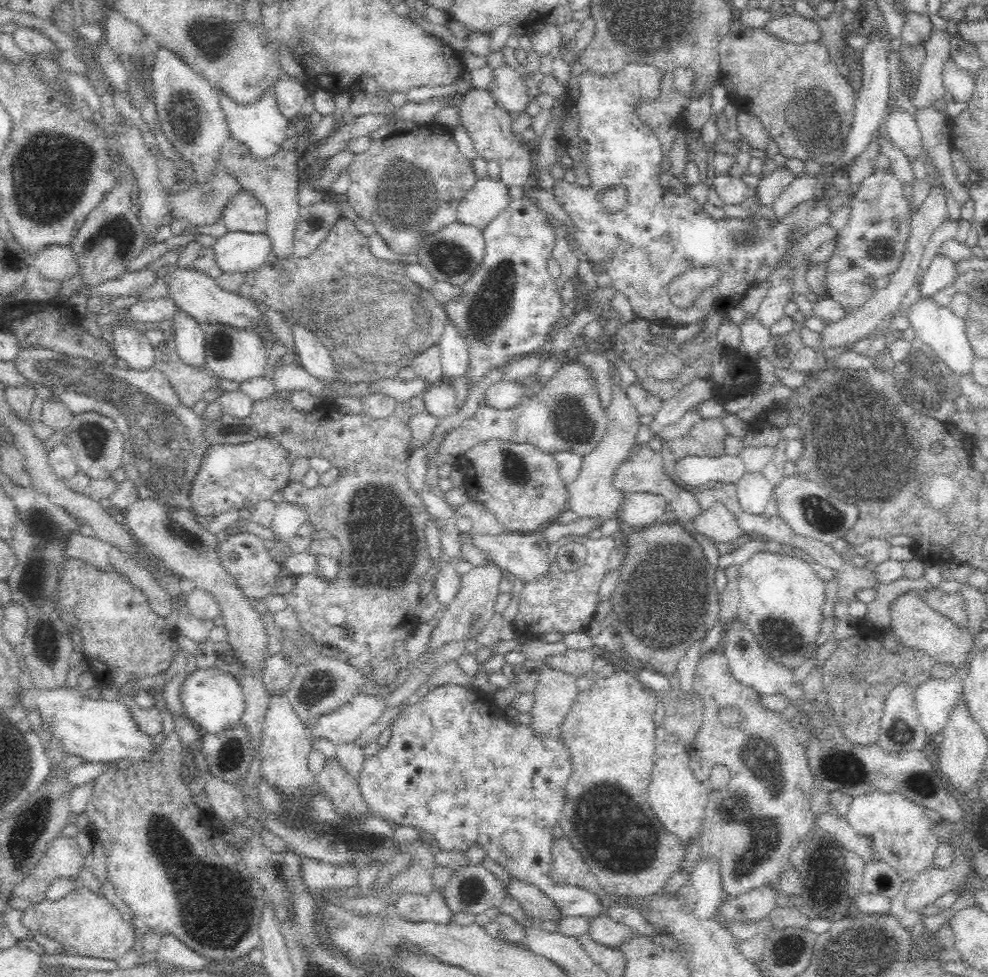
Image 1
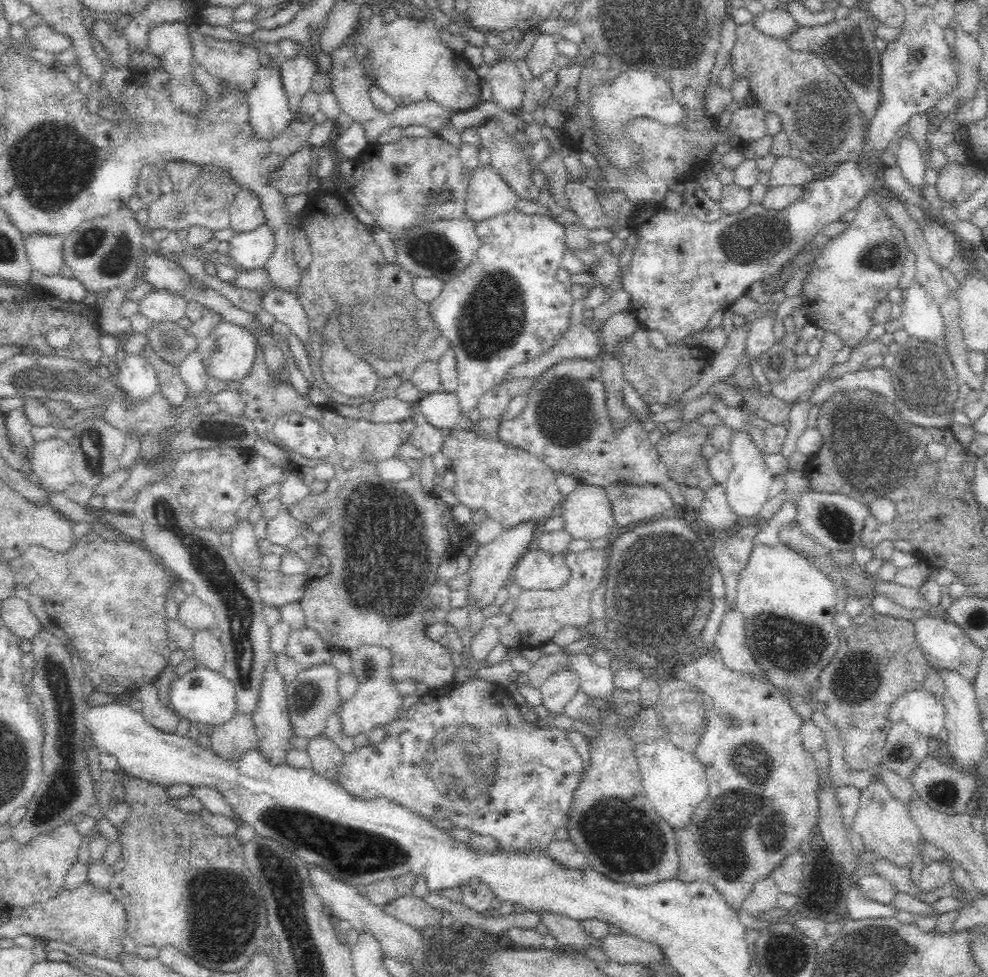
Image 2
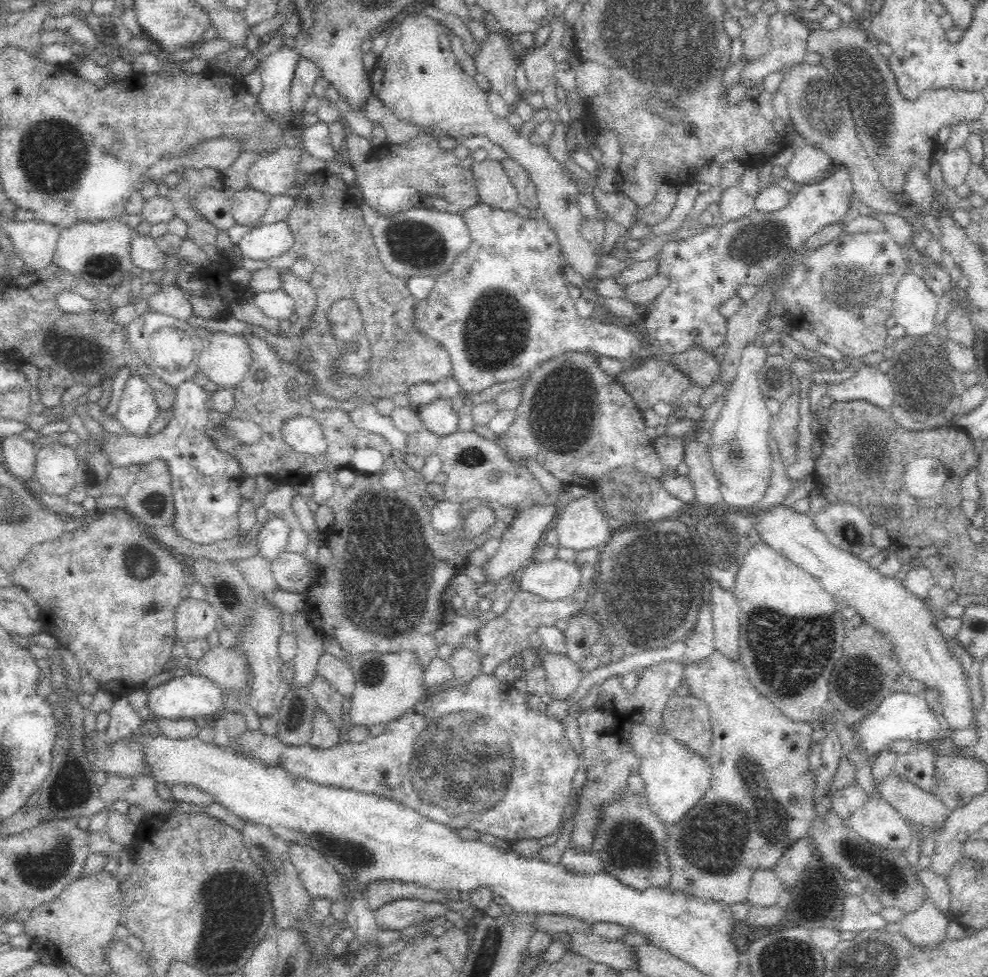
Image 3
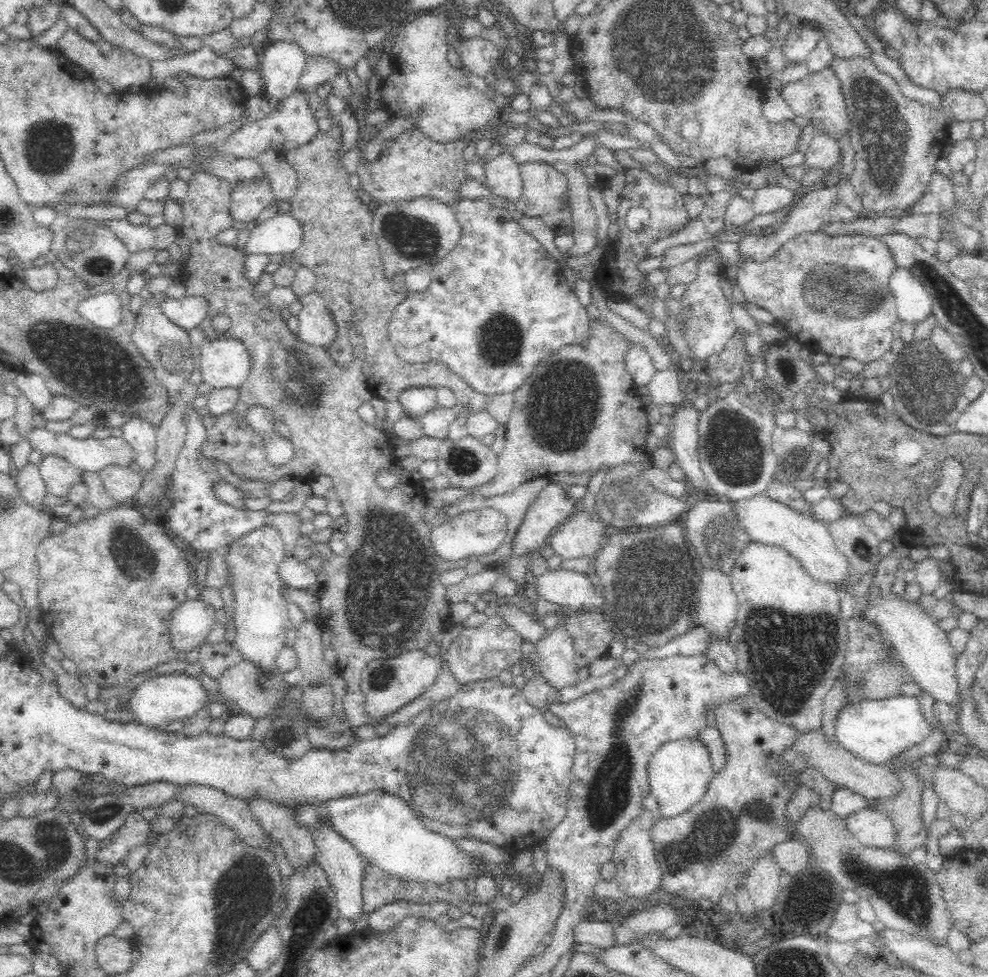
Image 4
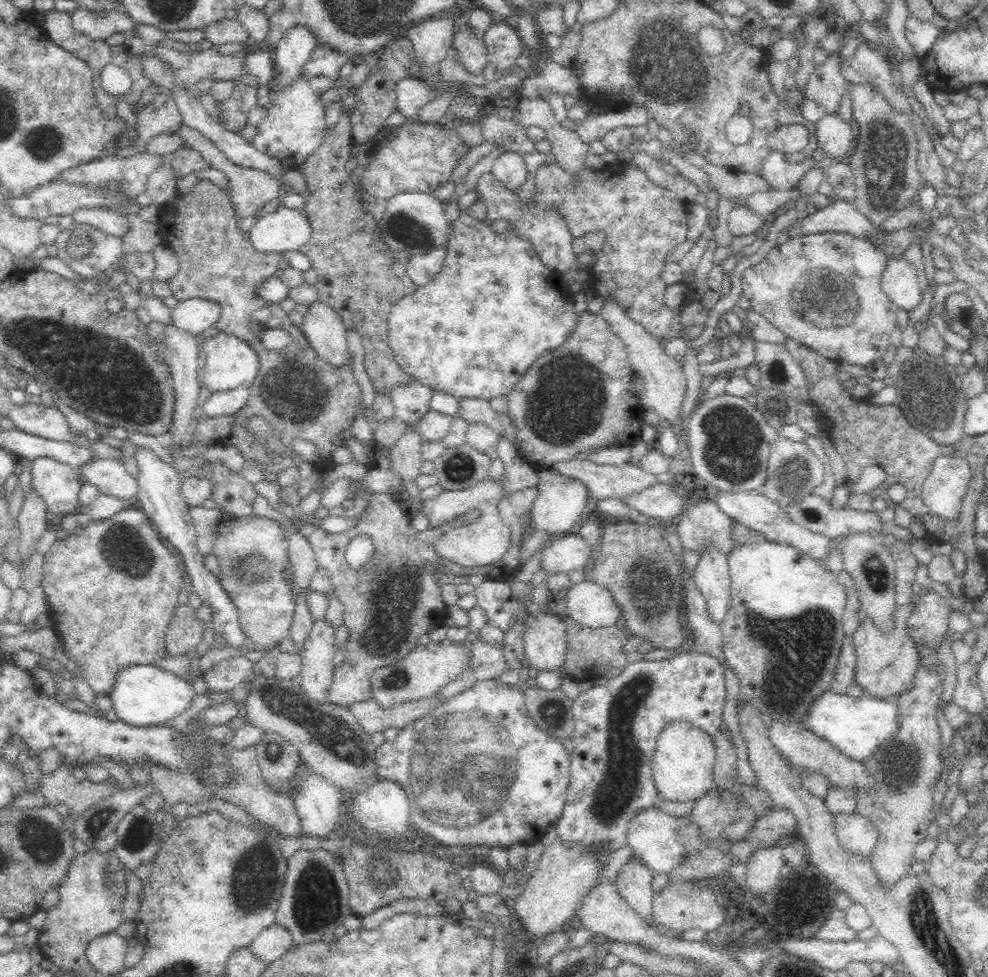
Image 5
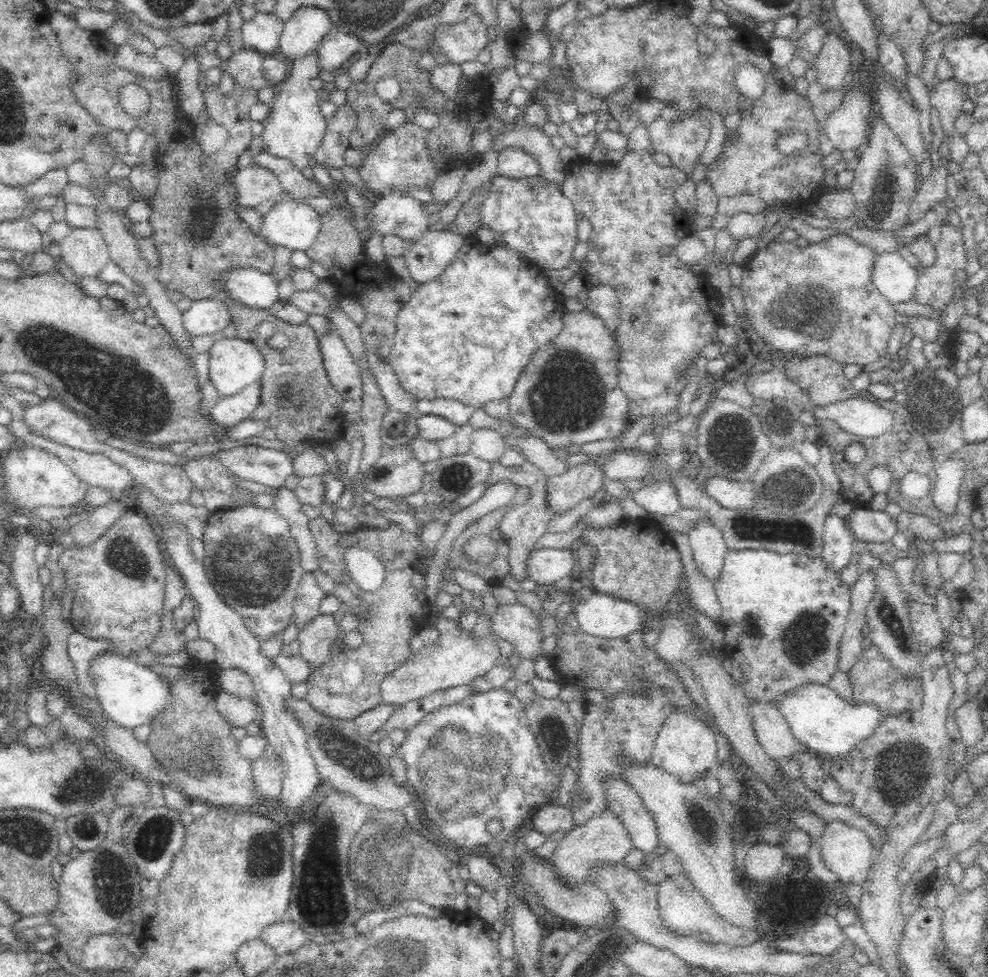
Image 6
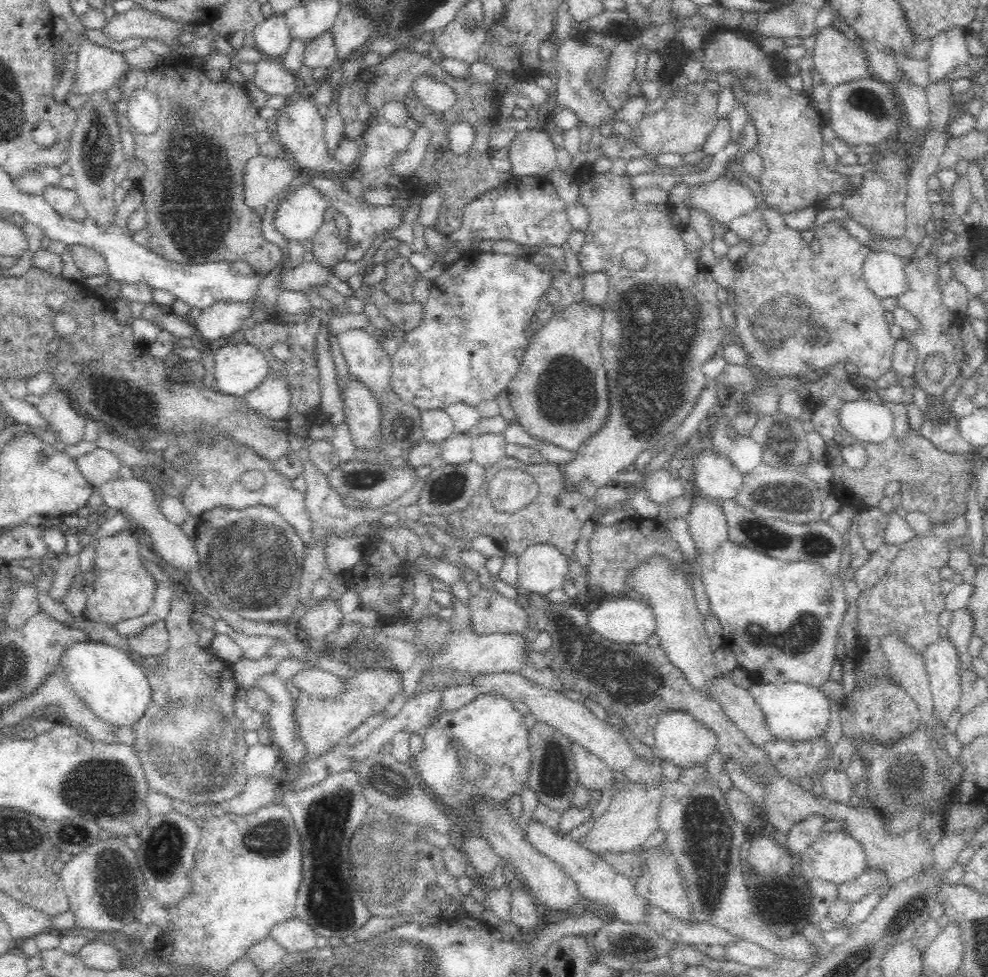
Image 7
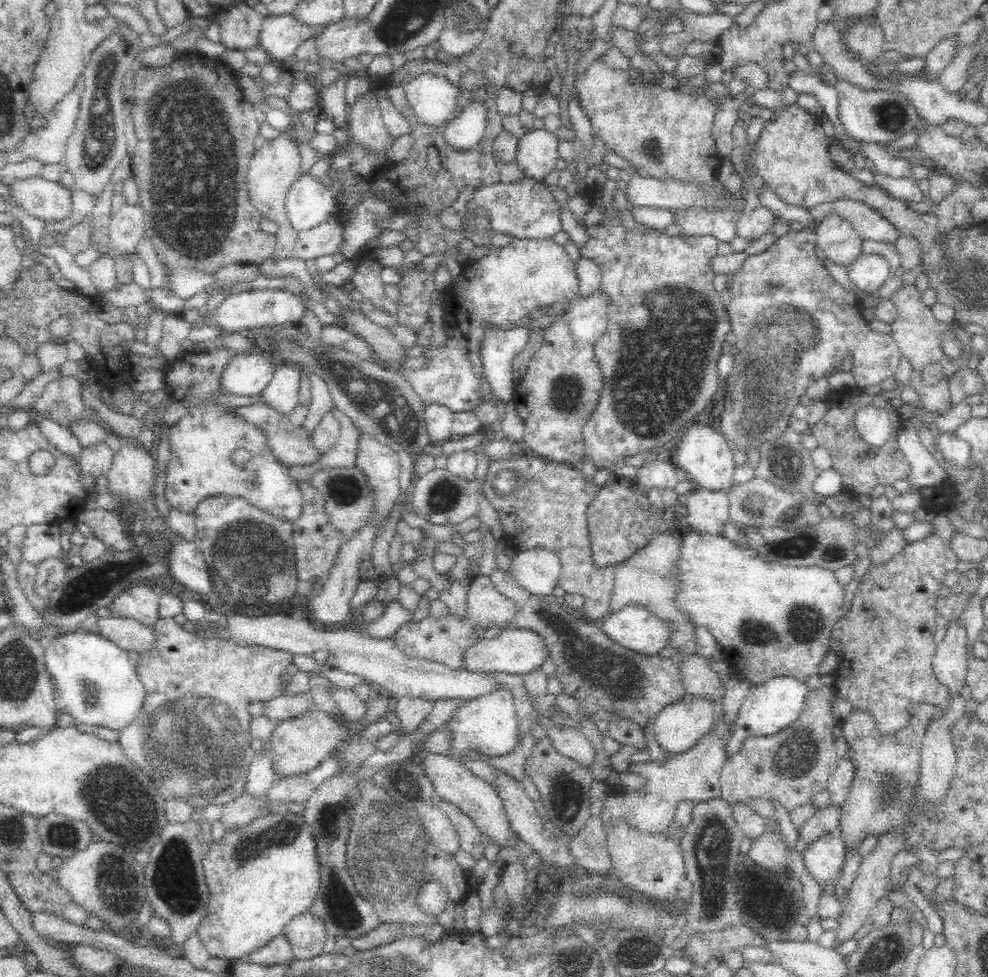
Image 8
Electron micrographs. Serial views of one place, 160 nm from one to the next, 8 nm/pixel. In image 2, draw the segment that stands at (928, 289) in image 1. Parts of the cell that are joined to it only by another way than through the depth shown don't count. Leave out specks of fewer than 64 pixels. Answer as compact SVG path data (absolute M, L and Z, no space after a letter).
M923 218L926 221L923 235L928 243L929 253L938 268L947 268L952 264L952 258L956 256L956 239L952 231L947 229L938 220Z

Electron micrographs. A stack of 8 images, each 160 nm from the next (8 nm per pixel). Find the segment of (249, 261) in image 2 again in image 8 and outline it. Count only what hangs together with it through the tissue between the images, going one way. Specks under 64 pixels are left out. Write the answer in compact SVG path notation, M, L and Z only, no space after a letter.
M311 174L300 175L285 196L285 213L295 231L309 231L337 216L335 196Z

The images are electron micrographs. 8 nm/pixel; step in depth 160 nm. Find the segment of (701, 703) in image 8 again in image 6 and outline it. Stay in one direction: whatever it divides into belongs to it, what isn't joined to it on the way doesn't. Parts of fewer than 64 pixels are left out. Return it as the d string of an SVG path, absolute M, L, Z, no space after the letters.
M676 711L666 718L650 754L652 764L673 774L682 784L701 785L706 772L716 763L715 733L702 719L688 712Z

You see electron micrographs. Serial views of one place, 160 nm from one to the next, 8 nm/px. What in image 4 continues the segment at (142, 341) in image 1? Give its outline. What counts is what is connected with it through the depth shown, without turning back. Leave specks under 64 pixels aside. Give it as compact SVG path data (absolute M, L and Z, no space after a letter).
M130 413L125 416L118 432L136 449L135 467L140 474L144 474L155 463L156 430L157 427L144 415Z

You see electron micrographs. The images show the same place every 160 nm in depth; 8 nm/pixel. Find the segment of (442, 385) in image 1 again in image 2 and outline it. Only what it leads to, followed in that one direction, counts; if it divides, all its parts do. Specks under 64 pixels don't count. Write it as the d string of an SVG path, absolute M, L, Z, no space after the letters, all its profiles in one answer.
M444 391L432 393L422 396L417 404L421 418L441 431L463 428L466 422L455 393Z

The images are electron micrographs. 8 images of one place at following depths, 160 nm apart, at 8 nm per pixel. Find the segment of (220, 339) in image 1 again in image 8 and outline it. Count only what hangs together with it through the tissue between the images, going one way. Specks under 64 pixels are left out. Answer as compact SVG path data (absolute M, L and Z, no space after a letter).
M239 352L221 372L221 388L238 396L258 396L272 378L277 360L263 352Z

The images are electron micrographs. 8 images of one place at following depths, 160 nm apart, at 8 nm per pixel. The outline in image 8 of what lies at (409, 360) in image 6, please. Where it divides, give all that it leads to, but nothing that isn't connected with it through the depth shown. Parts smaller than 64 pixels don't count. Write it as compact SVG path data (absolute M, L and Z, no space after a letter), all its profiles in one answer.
M513 238L506 246L492 246L484 258L467 261L462 268L460 282L442 292L444 344L436 346L433 341L426 344L421 355L421 367L414 369L399 364L394 371L407 380L425 407L439 404L453 413L474 411L484 400L480 382L485 377L482 348L486 332L490 329L511 330L522 318L546 306L568 306L578 298L578 291L575 263L554 239Z

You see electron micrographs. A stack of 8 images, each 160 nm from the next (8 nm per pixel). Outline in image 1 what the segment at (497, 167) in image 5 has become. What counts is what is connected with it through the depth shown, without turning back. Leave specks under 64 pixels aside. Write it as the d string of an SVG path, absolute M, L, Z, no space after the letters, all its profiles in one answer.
M484 177L458 203L457 222L482 231L506 208L509 188L499 179Z

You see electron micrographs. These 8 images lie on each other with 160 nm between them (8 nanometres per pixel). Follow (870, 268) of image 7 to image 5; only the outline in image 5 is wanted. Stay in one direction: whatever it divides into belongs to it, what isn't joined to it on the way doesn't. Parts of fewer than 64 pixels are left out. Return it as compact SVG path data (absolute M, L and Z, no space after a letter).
M889 258L881 285L896 308L904 312L912 312L922 304L922 290L916 268L903 258Z

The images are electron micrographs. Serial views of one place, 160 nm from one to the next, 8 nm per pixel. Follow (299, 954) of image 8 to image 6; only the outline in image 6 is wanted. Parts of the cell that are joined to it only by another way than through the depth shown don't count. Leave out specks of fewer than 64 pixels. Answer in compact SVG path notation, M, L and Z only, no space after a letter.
M288 919L271 924L262 931L259 938L264 940L277 956L294 952L310 939L295 922Z

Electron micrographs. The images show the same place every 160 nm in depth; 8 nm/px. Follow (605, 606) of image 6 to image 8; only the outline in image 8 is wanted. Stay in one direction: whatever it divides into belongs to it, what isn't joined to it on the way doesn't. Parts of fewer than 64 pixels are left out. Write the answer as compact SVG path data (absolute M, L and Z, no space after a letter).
M640 605L608 612L598 625L614 643L645 656L659 655L668 646L669 626Z

